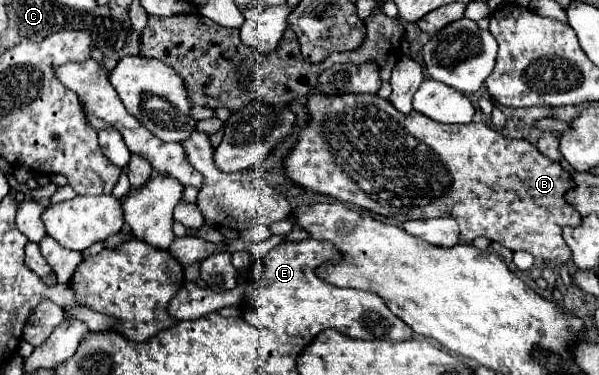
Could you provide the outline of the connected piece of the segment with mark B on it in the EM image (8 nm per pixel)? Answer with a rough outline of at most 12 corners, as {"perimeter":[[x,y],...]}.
{"perimeter":[[309,95],[285,177],[567,263],[569,173],[485,123]]}

